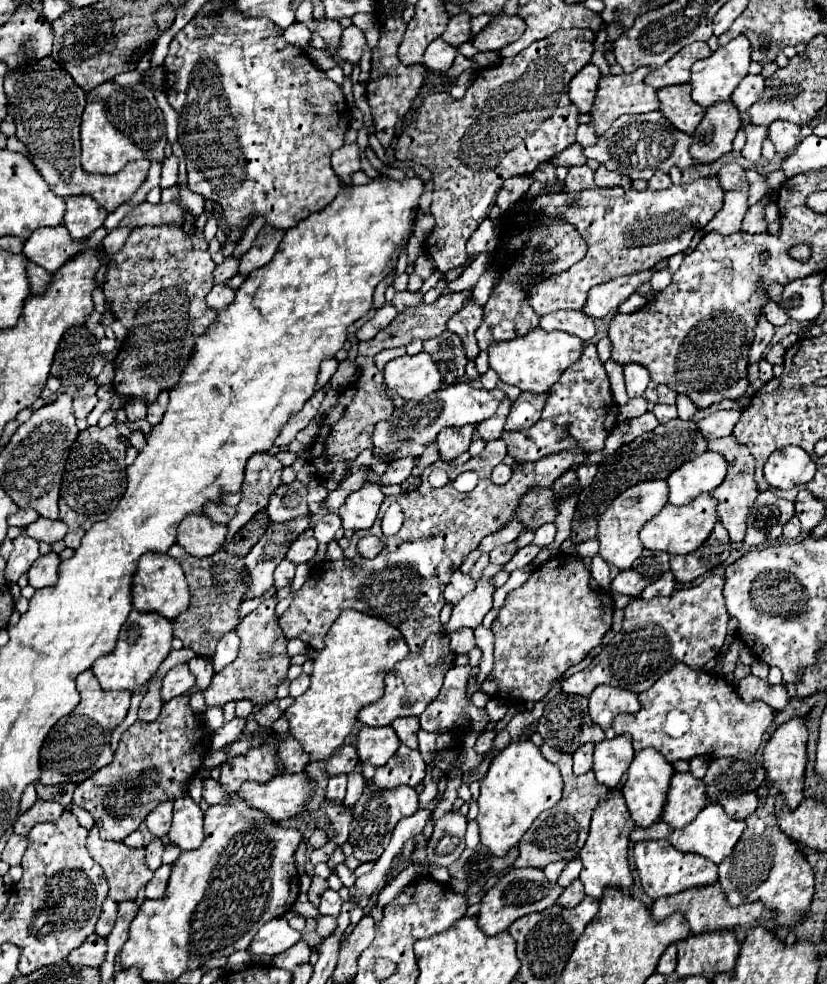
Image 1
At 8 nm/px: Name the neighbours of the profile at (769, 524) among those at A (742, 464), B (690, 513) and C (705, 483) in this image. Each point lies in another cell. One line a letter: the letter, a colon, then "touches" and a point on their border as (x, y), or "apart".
A: touches (747, 516)
B: apart
C: apart

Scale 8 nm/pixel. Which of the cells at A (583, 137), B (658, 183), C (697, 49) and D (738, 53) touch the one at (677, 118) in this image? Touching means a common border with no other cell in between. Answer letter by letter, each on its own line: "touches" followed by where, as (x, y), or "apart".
A: apart
B: apart
C: touches (672, 85)
D: touches (693, 99)

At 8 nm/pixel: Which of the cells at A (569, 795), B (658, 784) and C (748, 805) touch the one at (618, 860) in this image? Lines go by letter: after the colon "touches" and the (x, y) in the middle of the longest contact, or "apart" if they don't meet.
A: touches (590, 821)
B: touches (627, 808)
C: apart

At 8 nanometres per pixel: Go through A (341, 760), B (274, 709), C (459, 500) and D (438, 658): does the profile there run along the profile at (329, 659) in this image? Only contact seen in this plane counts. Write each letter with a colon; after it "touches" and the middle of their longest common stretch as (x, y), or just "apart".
A: touches (337, 748)
B: touches (288, 707)
C: touches (369, 615)
D: touches (384, 687)

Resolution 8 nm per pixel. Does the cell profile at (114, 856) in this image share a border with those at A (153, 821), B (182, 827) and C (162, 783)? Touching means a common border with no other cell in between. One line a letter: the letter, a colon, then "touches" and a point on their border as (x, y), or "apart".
A: apart
B: apart
C: touches (106, 838)

